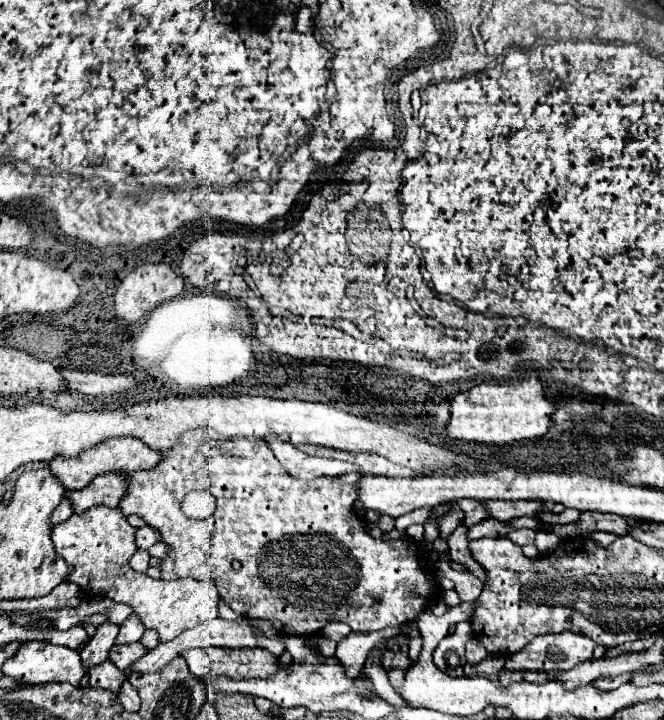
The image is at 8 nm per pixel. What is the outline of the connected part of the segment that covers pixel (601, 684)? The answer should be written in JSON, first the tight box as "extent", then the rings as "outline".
{"extent":[594,673,632,691],"outline":[[[624,673],[624,675],[618,675],[618,677],[602,677],[602,679],[594,681],[594,687],[602,689],[602,691],[610,691],[610,689],[620,687],[622,683],[630,681],[630,677],[632,677],[632,673]]]}

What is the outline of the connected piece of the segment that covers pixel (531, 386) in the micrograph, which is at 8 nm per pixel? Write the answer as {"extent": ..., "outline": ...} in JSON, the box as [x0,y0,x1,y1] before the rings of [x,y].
{"extent":[446,373,554,445],"outline":[[[532,373],[520,377],[514,383],[474,385],[472,389],[458,393],[450,401],[450,413],[452,415],[446,425],[448,437],[462,441],[508,445],[522,439],[542,437],[550,427],[550,415],[554,413],[554,407],[546,399],[538,375]]]}

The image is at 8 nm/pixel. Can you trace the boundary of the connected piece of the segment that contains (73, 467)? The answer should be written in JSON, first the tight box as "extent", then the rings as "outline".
{"extent":[48,437,162,491],"outline":[[[122,437],[122,439],[108,439],[106,443],[100,443],[98,447],[84,451],[78,459],[54,459],[54,463],[48,463],[48,467],[52,469],[52,473],[62,481],[62,485],[72,491],[72,489],[82,489],[86,485],[92,483],[94,477],[104,475],[104,473],[124,473],[124,475],[132,475],[136,471],[150,471],[154,469],[158,463],[162,461],[162,453],[152,451],[146,443],[142,443],[140,439],[130,439],[130,437]]]}

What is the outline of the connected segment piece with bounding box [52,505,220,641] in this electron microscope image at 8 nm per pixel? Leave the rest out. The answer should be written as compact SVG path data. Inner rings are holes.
M106 505L92 507L84 515L72 515L72 519L56 525L52 529L52 541L56 545L56 551L68 565L72 565L72 571L66 581L76 583L84 593L100 593L86 597L108 597L116 603L130 605L148 629L158 631L160 641L170 641L182 631L218 617L220 593L214 581L198 581L192 577L164 581L136 573L128 565L130 557L136 551L134 533L136 529L126 521L122 511L118 507Z

